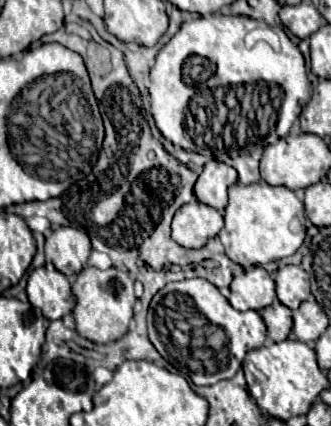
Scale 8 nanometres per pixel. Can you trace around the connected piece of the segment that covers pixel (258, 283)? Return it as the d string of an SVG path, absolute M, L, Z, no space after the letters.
M261 266L233 278L229 302L235 310L261 310L275 298L275 282Z

